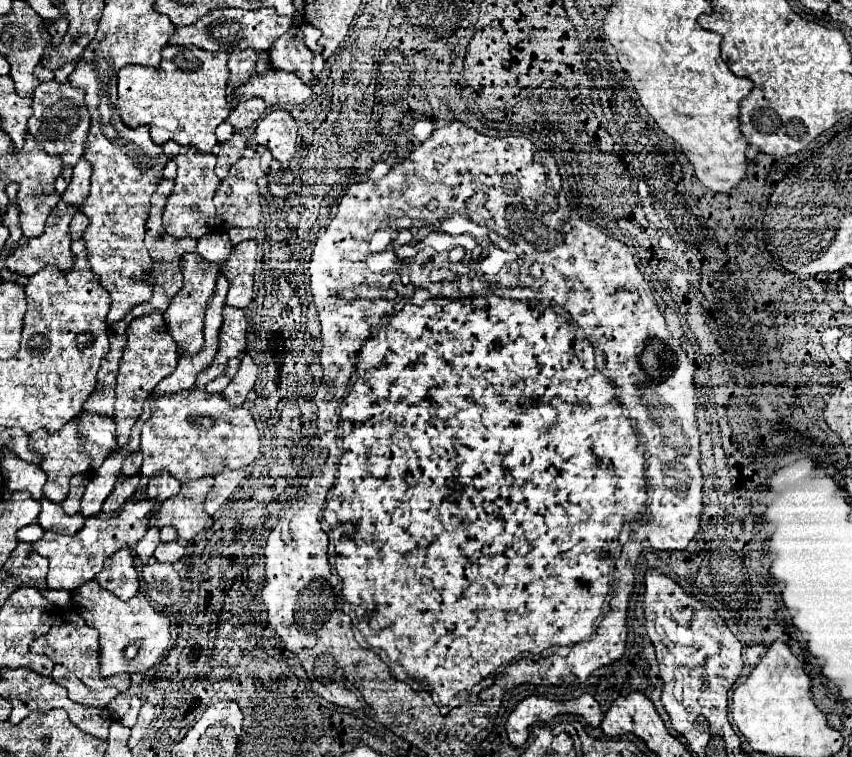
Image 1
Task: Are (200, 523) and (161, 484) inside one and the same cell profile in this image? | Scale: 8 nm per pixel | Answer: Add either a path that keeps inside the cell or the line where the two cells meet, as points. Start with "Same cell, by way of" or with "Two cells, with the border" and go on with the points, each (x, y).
Two cells, with the border (153, 513), (158, 512), (161, 508), (161, 505), (165, 501), (167, 501), (167, 499), (175, 497), (175, 495), (179, 493), (182, 484)

